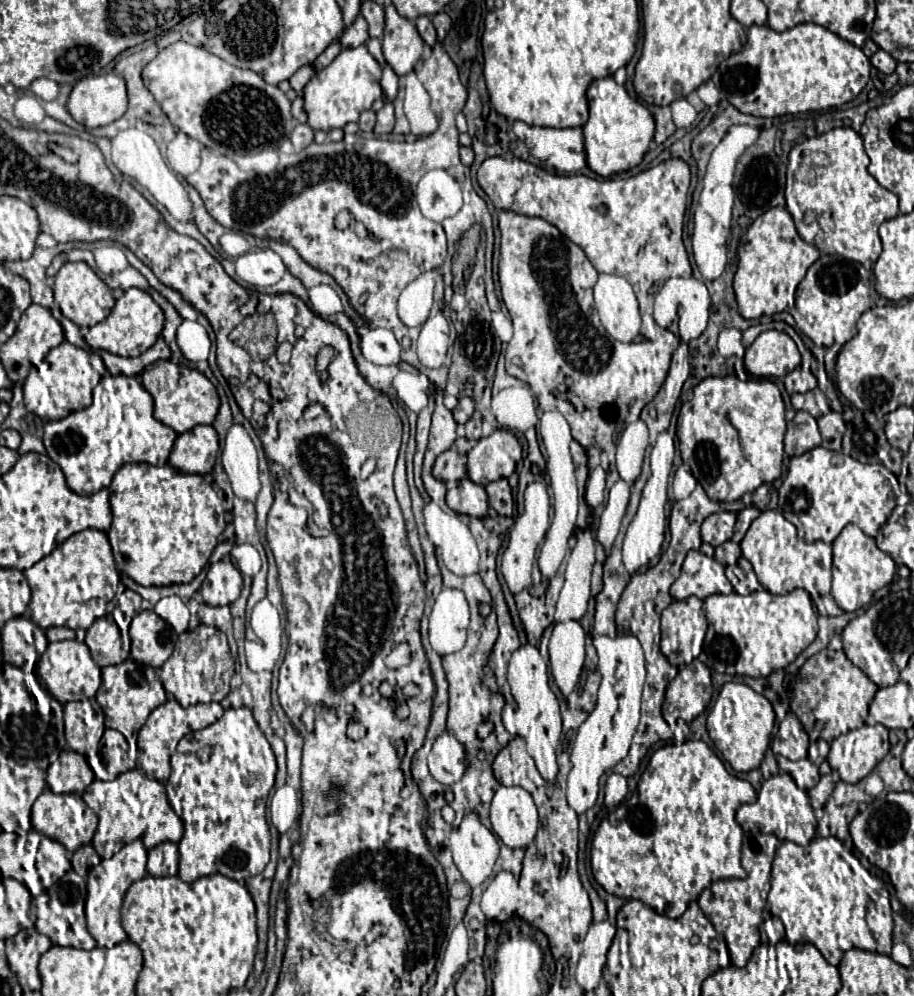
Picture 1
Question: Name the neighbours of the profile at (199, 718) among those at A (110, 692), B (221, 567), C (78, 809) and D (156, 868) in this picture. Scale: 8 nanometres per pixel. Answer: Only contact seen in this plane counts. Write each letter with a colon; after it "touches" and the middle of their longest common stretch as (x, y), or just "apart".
A: touches (149, 715)
B: apart
C: apart
D: apart

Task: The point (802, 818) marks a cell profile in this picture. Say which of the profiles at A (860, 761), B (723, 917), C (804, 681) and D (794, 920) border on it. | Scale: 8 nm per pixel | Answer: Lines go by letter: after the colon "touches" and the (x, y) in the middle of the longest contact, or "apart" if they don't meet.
A: apart
B: touches (764, 833)
C: apart
D: touches (798, 843)

